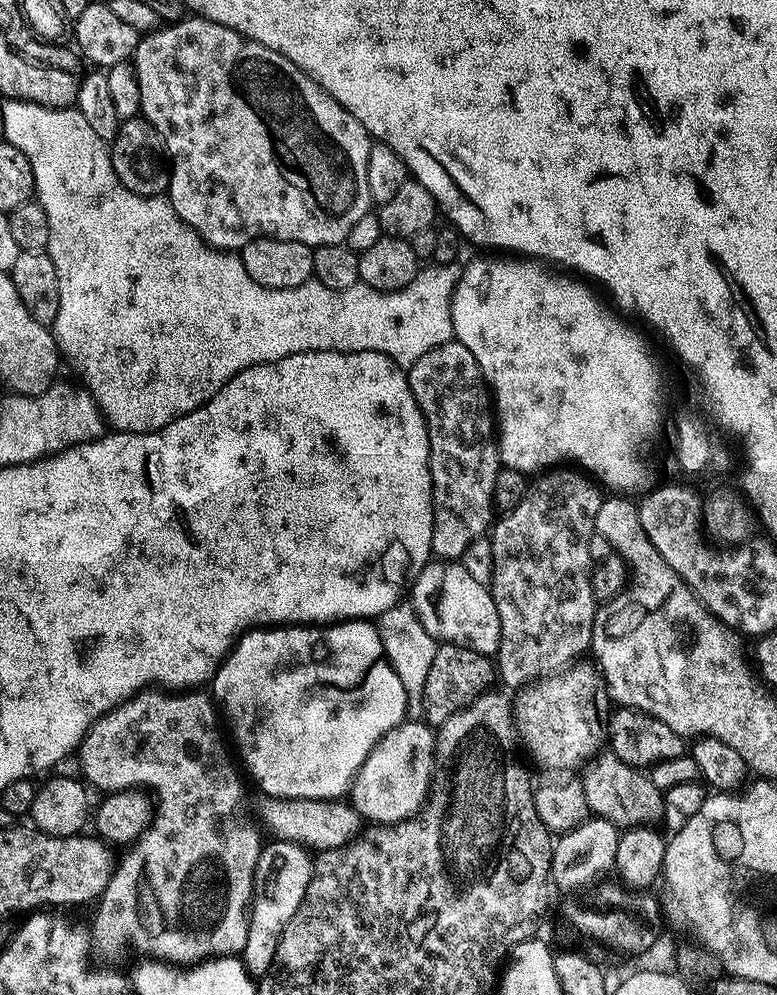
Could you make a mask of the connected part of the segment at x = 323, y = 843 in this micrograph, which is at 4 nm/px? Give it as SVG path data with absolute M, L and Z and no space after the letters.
M276 798L264 808L264 820L273 837L287 838L309 850L343 848L357 839L362 825L361 813L343 799L335 800L285 800Z

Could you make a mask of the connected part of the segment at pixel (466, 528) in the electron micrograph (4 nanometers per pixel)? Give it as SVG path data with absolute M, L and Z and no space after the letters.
M453 338L430 349L407 369L408 385L428 427L428 470L430 473L430 503L432 505L432 541L430 548L441 561L456 562L479 536L494 524L492 495L496 476L501 470L498 440L494 435L494 401L484 383L484 375L470 350Z

